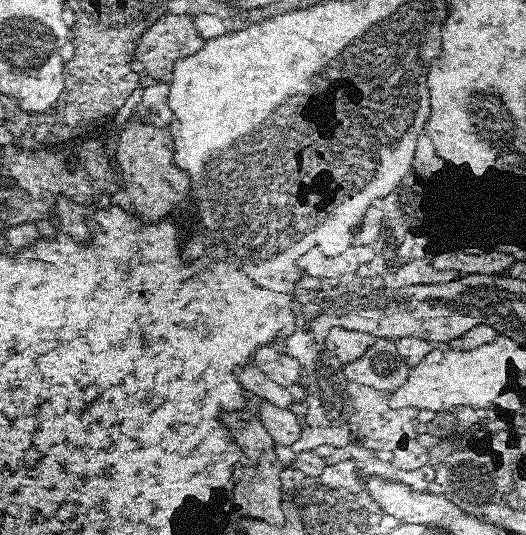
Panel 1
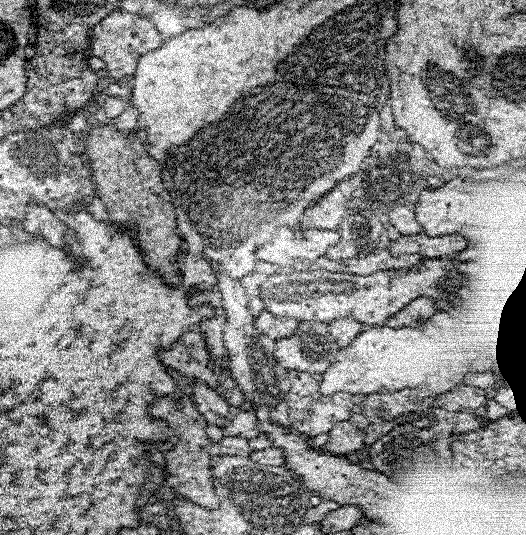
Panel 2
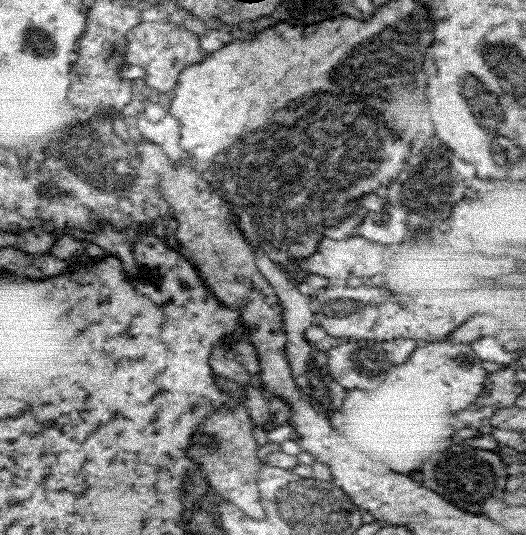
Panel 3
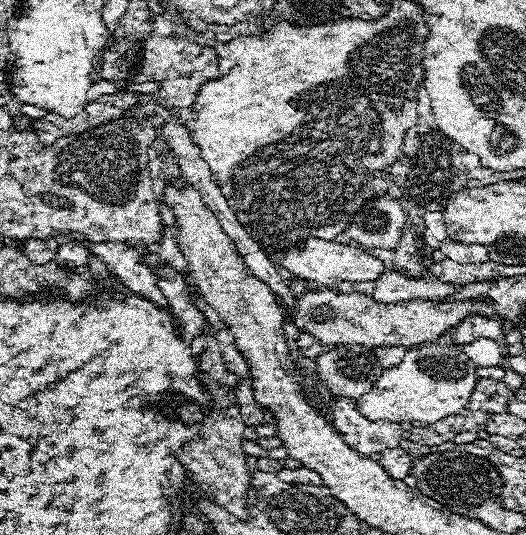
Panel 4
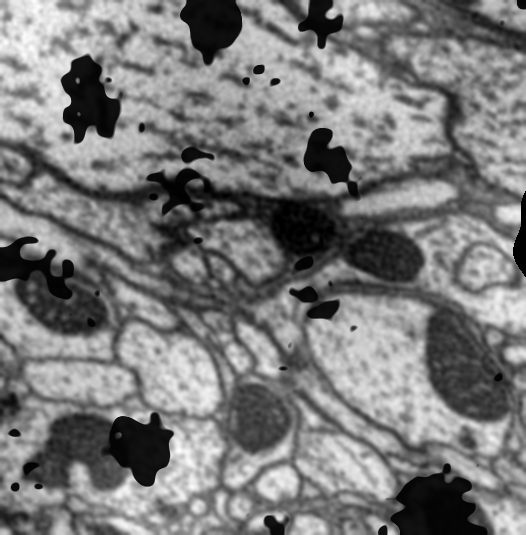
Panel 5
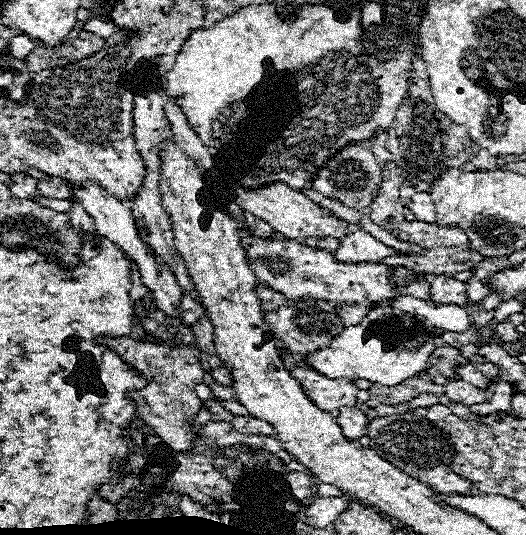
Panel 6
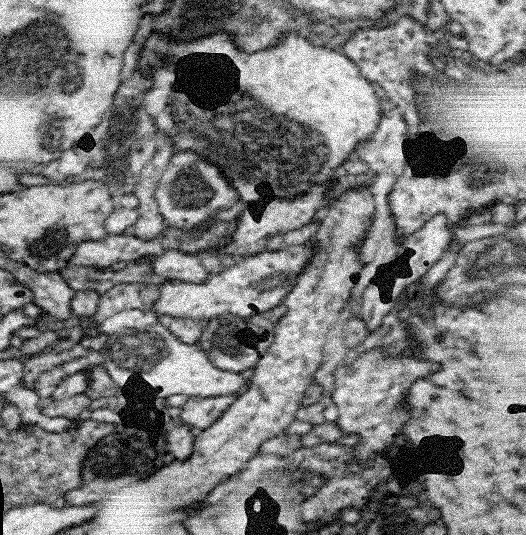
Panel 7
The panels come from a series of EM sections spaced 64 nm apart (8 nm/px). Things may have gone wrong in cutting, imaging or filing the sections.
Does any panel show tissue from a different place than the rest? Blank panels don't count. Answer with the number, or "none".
5

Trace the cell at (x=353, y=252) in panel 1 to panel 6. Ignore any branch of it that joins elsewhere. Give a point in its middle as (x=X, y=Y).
(x=289, y=212)

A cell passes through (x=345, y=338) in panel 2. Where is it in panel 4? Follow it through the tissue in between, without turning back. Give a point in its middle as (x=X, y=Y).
(x=391, y=357)

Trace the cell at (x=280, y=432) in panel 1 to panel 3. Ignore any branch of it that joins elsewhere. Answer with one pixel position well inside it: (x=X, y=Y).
(x=258, y=408)

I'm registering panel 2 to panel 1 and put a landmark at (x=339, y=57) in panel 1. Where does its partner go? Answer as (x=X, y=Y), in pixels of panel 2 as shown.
(x=302, y=45)

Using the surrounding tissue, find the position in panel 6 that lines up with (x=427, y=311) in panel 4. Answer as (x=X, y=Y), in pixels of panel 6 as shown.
(x=396, y=273)

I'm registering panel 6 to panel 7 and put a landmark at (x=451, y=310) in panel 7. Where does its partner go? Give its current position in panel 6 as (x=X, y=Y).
(x=83, y=283)

